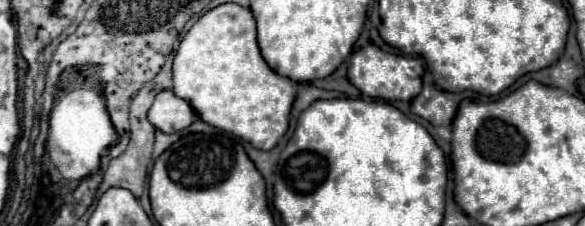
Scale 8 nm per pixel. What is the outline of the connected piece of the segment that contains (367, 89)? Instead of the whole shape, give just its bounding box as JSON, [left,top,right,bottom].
[348,43,426,101]

